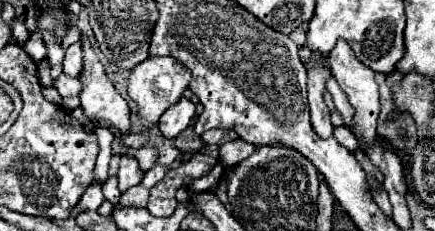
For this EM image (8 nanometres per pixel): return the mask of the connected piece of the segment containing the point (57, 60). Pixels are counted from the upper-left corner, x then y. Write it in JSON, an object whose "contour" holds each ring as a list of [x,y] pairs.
{"contour":[[[51,32],[43,36],[43,42],[45,42],[45,46],[47,46],[49,64],[53,64],[53,66],[63,64],[63,56],[65,56],[65,54],[63,54],[63,48],[61,48],[61,44],[57,44],[57,42],[53,40],[53,34],[51,34]]]}

